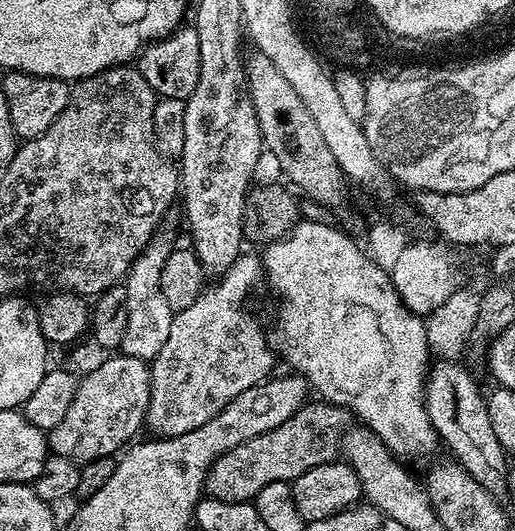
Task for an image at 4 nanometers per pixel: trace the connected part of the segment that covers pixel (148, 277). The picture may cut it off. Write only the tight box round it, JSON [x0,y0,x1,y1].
[120,235,173,360]

